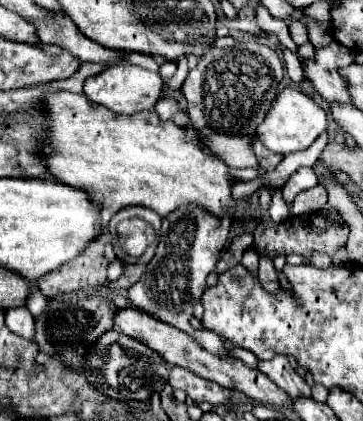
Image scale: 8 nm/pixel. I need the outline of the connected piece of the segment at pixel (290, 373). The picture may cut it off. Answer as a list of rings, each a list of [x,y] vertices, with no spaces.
[[[276,355],[270,361],[260,361],[260,371],[266,373],[290,397],[300,397],[300,395],[310,397],[310,385],[296,373],[286,355]]]

